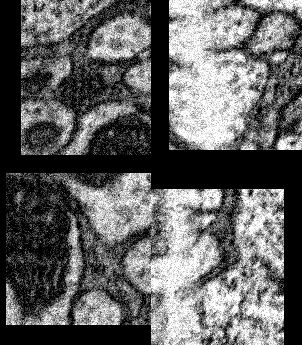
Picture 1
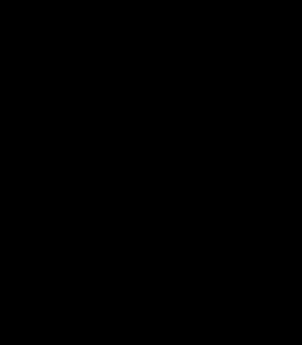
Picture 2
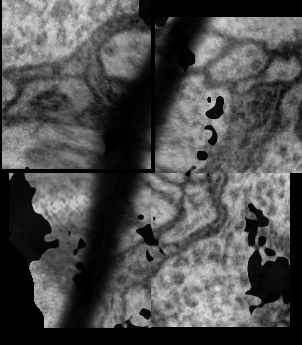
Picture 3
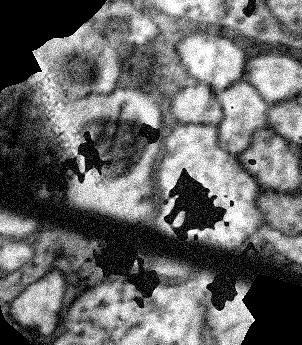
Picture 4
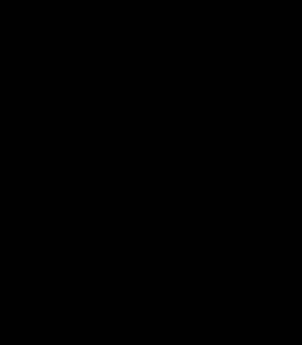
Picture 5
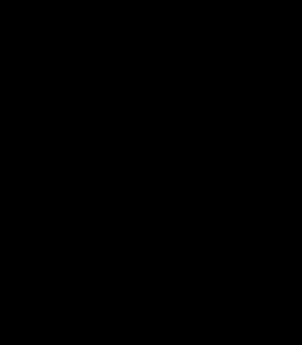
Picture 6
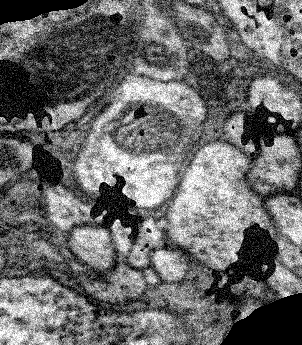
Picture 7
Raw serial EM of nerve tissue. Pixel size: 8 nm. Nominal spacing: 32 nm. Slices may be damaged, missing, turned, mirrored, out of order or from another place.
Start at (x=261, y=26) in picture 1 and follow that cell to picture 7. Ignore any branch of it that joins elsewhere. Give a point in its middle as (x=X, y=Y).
(x=300, y=263)

